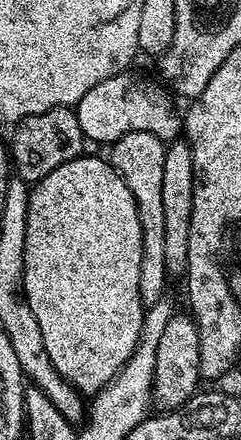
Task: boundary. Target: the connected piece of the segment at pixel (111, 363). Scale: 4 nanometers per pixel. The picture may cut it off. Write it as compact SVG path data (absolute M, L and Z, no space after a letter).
M86 157L68 160L56 172L48 172L44 180L33 183L28 200L22 291L40 326L52 368L80 395L93 396L132 356L146 311L140 296L142 233L136 200L105 157Z

